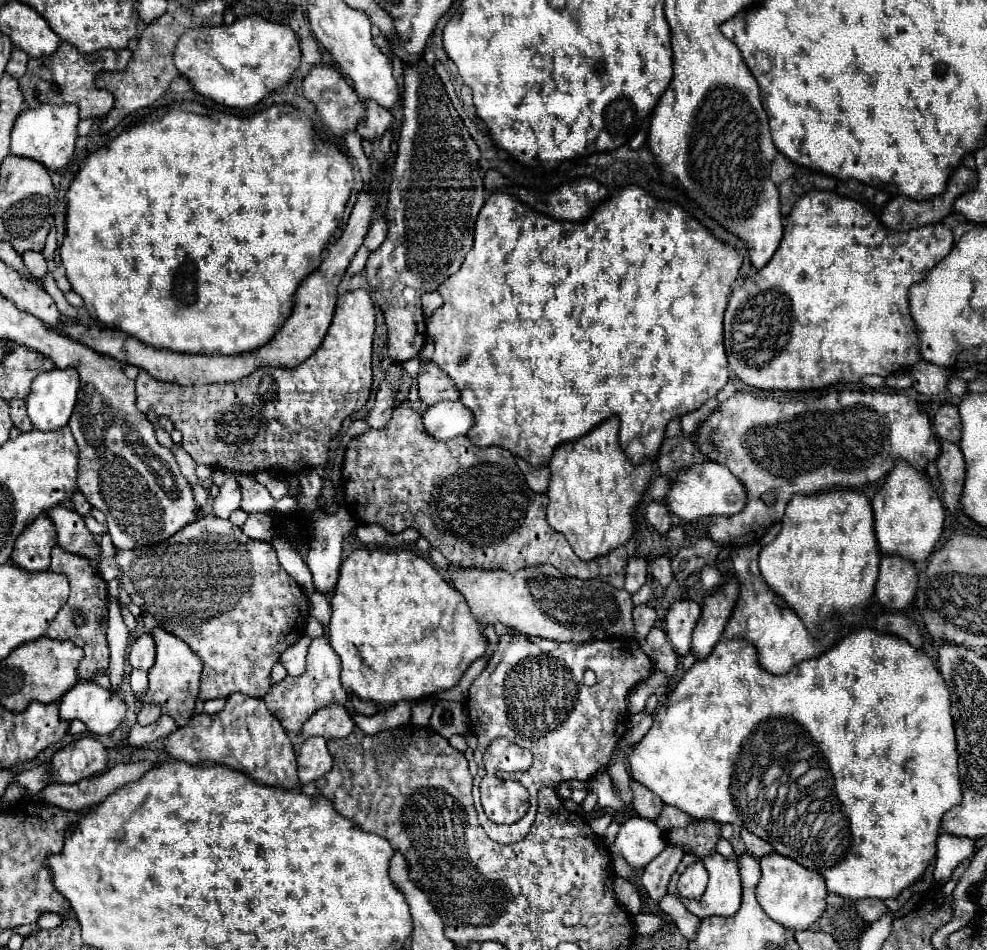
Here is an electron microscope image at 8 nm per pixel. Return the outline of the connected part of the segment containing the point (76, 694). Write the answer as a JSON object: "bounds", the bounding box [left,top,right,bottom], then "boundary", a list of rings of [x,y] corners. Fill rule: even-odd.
{"bounds":[59,679,127,735],"boundary":[[[79,679],[59,701],[63,721],[79,719],[95,735],[109,735],[125,719],[127,703],[115,693],[91,681]]]}

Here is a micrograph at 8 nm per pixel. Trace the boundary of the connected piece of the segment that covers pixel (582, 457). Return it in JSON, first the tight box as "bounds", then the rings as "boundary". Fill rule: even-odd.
{"bounds":[549,419,651,561],"boundary":[[[607,419],[585,437],[559,445],[549,463],[549,525],[563,533],[575,555],[591,561],[625,545],[635,533],[635,509],[651,485],[651,463],[633,465],[619,447],[619,421]]]}

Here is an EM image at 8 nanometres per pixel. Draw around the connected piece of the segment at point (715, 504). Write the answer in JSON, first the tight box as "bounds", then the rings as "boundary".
{"bounds":[667,461,747,521],"boundary":[[[707,461],[701,465],[693,465],[677,475],[667,495],[667,503],[669,503],[669,511],[679,515],[683,521],[697,521],[711,515],[739,513],[747,503],[747,493],[743,489],[743,483],[725,465]]]}

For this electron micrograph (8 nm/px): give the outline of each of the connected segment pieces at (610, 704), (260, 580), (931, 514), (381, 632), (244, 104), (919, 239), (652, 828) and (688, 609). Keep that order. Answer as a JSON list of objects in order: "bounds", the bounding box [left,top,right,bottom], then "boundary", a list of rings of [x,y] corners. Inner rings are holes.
[{"bounds":[467,635,653,843],"boundary":[[[503,635],[499,637],[499,647],[495,655],[489,659],[485,671],[471,683],[469,699],[467,699],[467,711],[471,717],[471,731],[477,737],[477,749],[475,749],[475,761],[479,765],[479,773],[473,783],[473,799],[479,813],[481,827],[485,833],[503,843],[515,843],[523,839],[529,831],[487,831],[487,819],[483,813],[483,807],[479,807],[479,783],[485,777],[485,765],[483,765],[483,751],[495,737],[507,737],[515,745],[521,745],[523,749],[529,749],[531,753],[537,753],[537,759],[533,761],[531,769],[525,773],[501,773],[495,775],[499,779],[513,779],[523,783],[531,793],[531,809],[529,815],[535,819],[537,813],[537,791],[541,787],[555,789],[559,783],[569,779],[589,781],[595,773],[603,771],[609,765],[609,759],[615,751],[615,745],[619,743],[619,737],[627,729],[629,713],[627,713],[627,695],[629,691],[647,679],[653,671],[653,665],[649,657],[641,651],[639,643],[629,639],[611,639],[611,641],[593,641],[583,643],[581,647],[575,647],[573,643],[561,643],[553,651],[541,651],[533,641],[529,641],[525,635]],[[585,669],[593,669],[597,675],[597,683],[593,687],[583,685],[583,673]]]},{"bounds":[115,515,309,701],"boundary":[[[201,515],[163,543],[135,551],[115,551],[115,559],[123,571],[121,585],[143,611],[143,625],[149,631],[155,627],[167,629],[167,633],[183,639],[203,659],[201,701],[229,697],[237,691],[251,697],[263,697],[267,693],[273,665],[279,661],[279,655],[301,637],[297,633],[303,631],[305,615],[309,615],[309,599],[303,587],[281,567],[271,543],[245,537],[231,521]]]},{"bounds":[871,461,945,563],"boundary":[[[897,461],[895,469],[889,473],[885,485],[873,497],[871,505],[881,555],[899,555],[903,559],[909,559],[911,563],[919,563],[933,553],[943,531],[945,509],[931,481],[915,471],[909,463]]]},{"bounds":[329,549,487,703],"boundary":[[[357,549],[353,551],[341,565],[341,573],[339,573],[339,581],[337,587],[333,591],[331,597],[331,607],[333,607],[333,617],[331,617],[331,625],[329,625],[329,641],[331,647],[335,649],[335,653],[341,657],[341,683],[347,691],[355,691],[363,701],[375,701],[375,703],[397,703],[397,701],[419,701],[419,699],[427,699],[439,691],[451,689],[453,685],[459,683],[461,675],[467,671],[467,667],[483,657],[483,653],[487,651],[487,637],[483,633],[483,627],[479,625],[479,621],[475,621],[475,617],[471,617],[469,605],[465,601],[465,597],[453,589],[437,569],[433,569],[431,563],[427,563],[427,559],[403,549],[403,551],[395,551],[395,553],[387,553],[387,551],[369,551],[369,549]]]},{"bounds":[175,15,301,109],"boundary":[[[249,15],[249,17],[239,17],[233,25],[219,25],[219,27],[201,27],[201,29],[189,29],[185,31],[177,45],[175,45],[175,67],[181,77],[185,77],[195,93],[225,105],[225,107],[235,107],[235,109],[251,109],[257,105],[269,91],[275,91],[283,87],[293,71],[299,67],[301,59],[301,49],[299,49],[299,39],[291,33],[287,25],[271,23],[265,21],[259,15]]]},{"bounds":[725,191,953,391],"boundary":[[[811,191],[811,193],[803,195],[793,205],[791,215],[787,217],[783,241],[781,241],[779,249],[775,251],[775,255],[771,257],[771,261],[763,269],[759,269],[755,275],[747,277],[745,283],[731,293],[731,299],[729,299],[729,305],[725,311],[725,351],[727,351],[729,369],[749,387],[757,387],[757,389],[765,389],[765,391],[771,391],[771,389],[793,391],[793,389],[807,389],[807,387],[825,387],[825,385],[839,383],[839,381],[855,383],[855,381],[861,381],[861,377],[865,377],[865,375],[889,377],[891,373],[895,373],[903,367],[915,365],[917,361],[921,361],[921,355],[919,355],[915,325],[909,315],[907,291],[911,285],[923,281],[927,277],[927,273],[949,255],[951,249],[953,249],[953,233],[943,223],[923,225],[923,227],[917,227],[911,231],[893,233],[891,229],[881,225],[881,221],[865,205],[861,205],[853,199],[845,199],[845,197],[839,197],[829,191]]]},{"bounds":[609,817,665,867],"boundary":[[[629,817],[609,849],[613,855],[623,855],[631,867],[645,867],[665,849],[665,845],[665,835],[653,821]]]},{"bounds":[665,599,701,655],"boundary":[[[679,599],[673,603],[665,615],[665,631],[673,649],[679,655],[687,655],[691,651],[691,633],[701,617],[701,605],[695,601]]]}]

